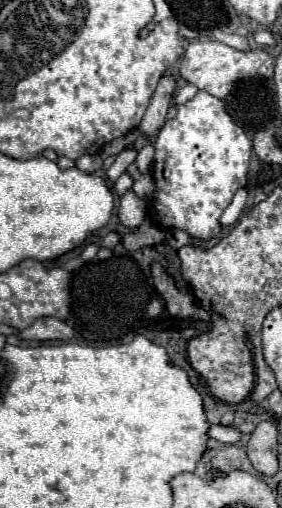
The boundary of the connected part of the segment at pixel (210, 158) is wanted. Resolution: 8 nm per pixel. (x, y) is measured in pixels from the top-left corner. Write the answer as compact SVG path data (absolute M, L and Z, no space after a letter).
M199 90L195 98L187 100L185 104L177 104L177 116L167 120L155 140L155 220L163 228L177 228L189 232L193 238L211 240L221 234L219 216L231 204L235 192L247 186L247 170L251 158L251 140L242 126L237 126L229 112L225 110L223 100Z

